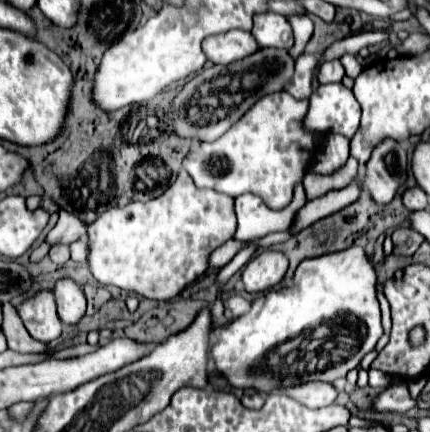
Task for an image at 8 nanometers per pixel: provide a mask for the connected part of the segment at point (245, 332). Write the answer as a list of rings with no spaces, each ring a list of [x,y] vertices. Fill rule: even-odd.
[[[351,246],[347,250],[341,252],[333,252],[333,254],[325,254],[325,256],[317,256],[317,258],[309,258],[303,260],[297,270],[295,270],[295,280],[293,286],[289,288],[281,288],[281,290],[271,290],[265,296],[257,298],[251,306],[251,310],[239,318],[235,318],[231,324],[217,328],[213,332],[213,346],[211,346],[211,356],[215,360],[217,366],[217,374],[221,374],[231,386],[235,388],[257,388],[263,394],[271,392],[271,390],[279,390],[281,386],[291,386],[291,384],[299,384],[299,382],[307,382],[307,380],[321,380],[321,382],[333,382],[335,378],[343,378],[349,370],[357,368],[361,358],[371,352],[377,344],[377,340],[381,338],[383,328],[379,324],[379,300],[377,300],[377,274],[373,268],[371,258],[365,254],[365,250],[361,246]]]

